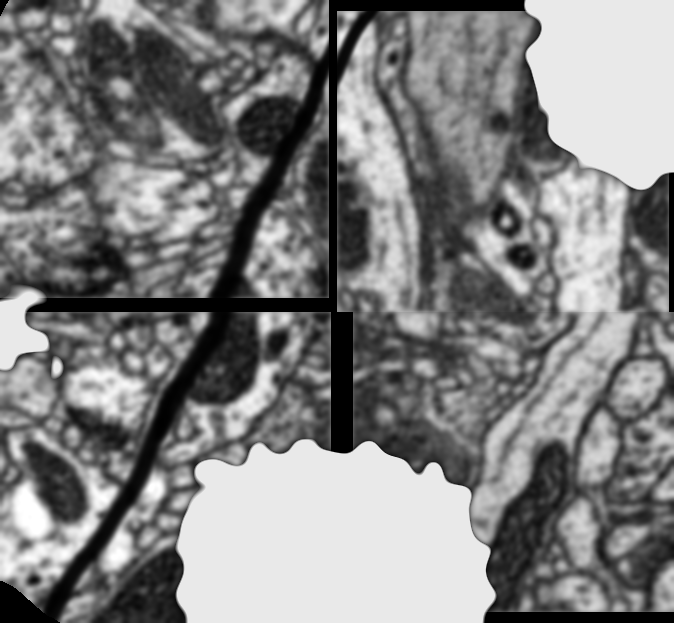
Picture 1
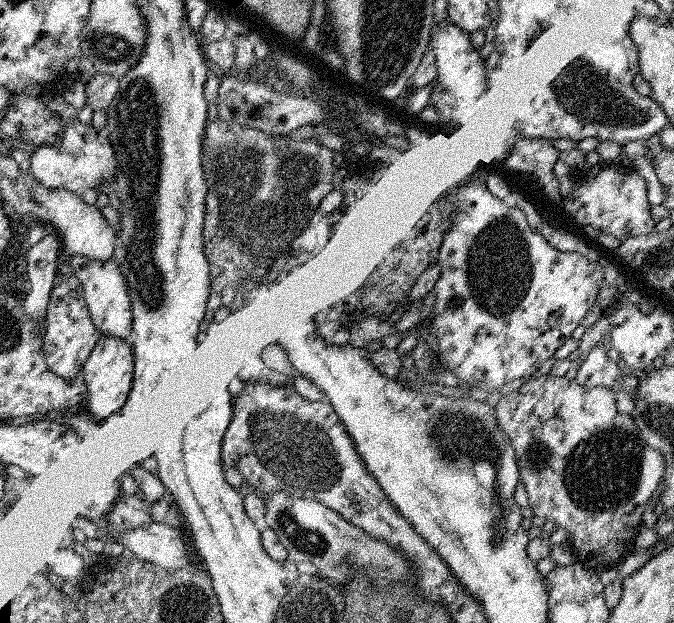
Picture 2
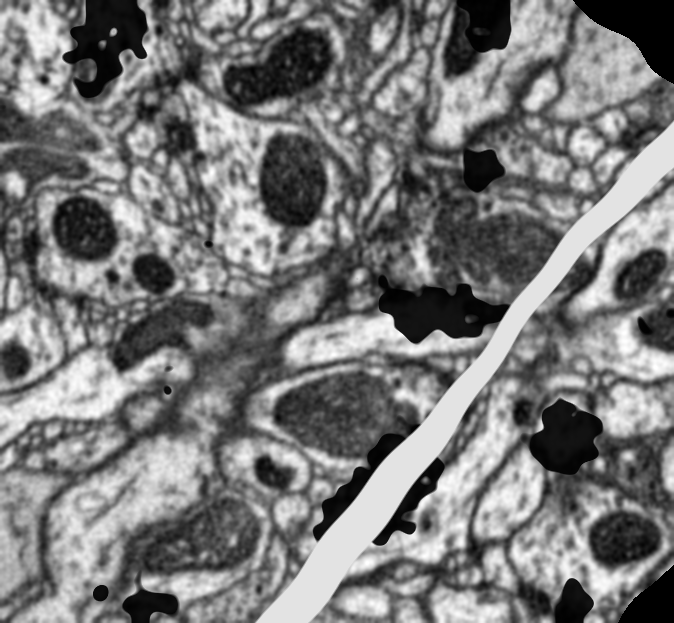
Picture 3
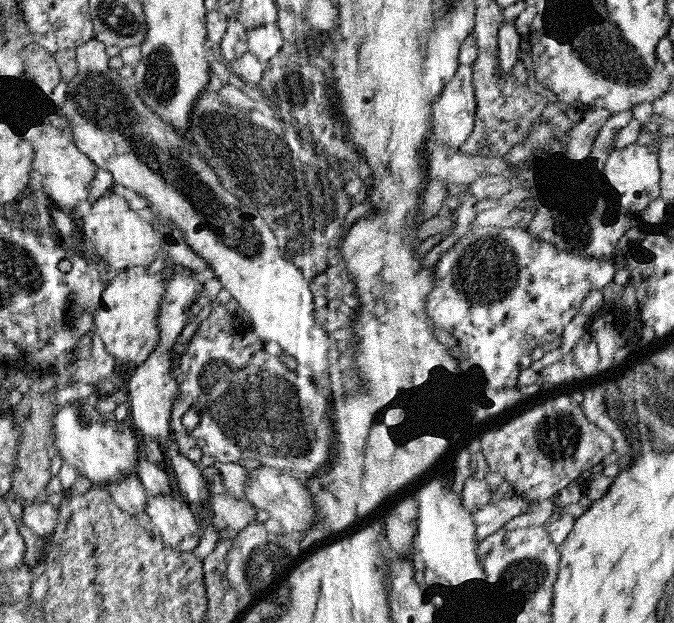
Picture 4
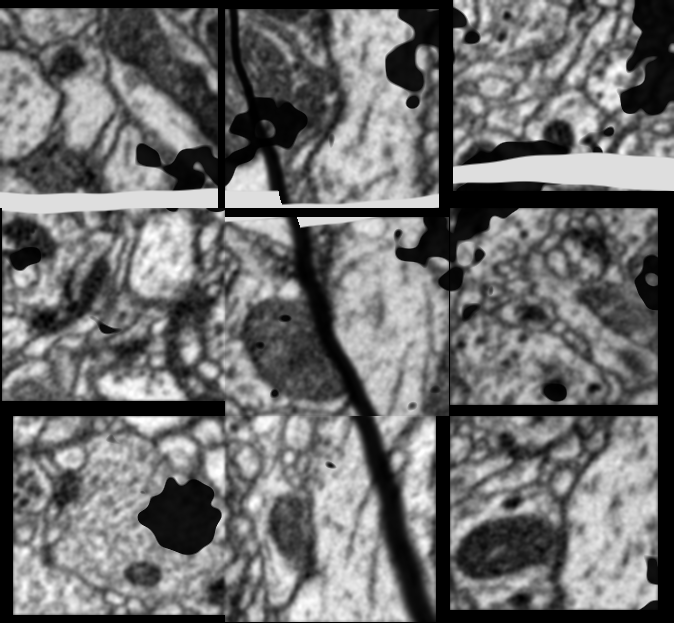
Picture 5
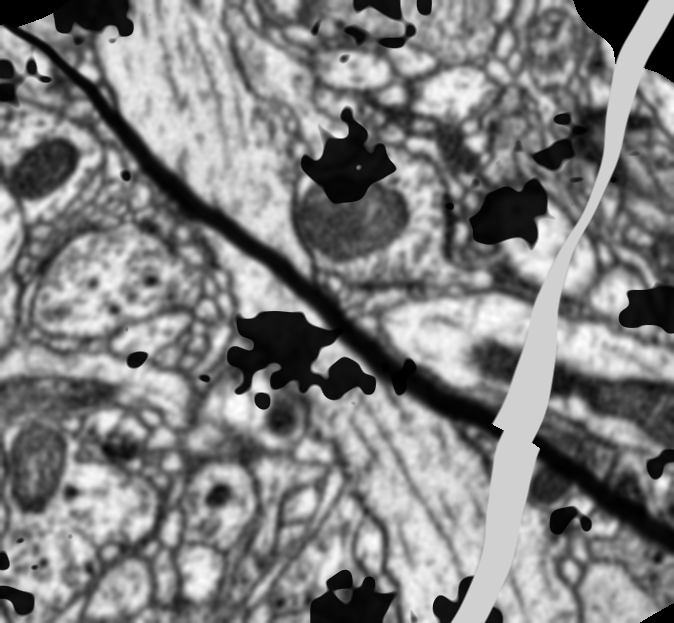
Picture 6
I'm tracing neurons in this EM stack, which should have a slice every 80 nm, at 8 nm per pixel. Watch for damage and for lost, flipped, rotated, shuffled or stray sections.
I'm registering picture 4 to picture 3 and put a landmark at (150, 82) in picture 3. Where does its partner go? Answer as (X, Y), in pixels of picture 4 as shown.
(648, 301)

